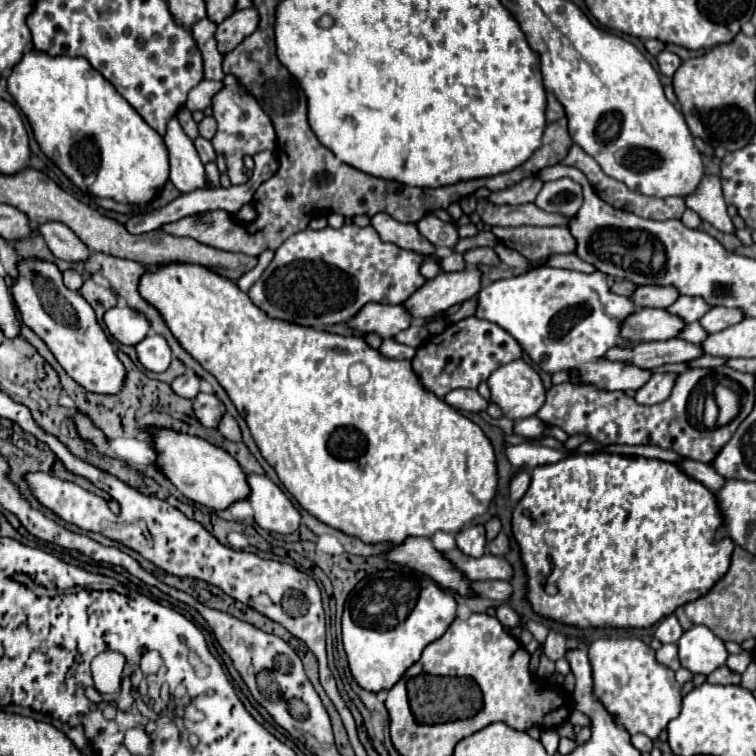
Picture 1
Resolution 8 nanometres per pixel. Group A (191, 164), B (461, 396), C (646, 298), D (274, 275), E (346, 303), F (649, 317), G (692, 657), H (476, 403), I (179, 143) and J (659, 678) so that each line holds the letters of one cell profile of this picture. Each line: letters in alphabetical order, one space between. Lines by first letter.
A I
B H
C
D E
F
G
J

